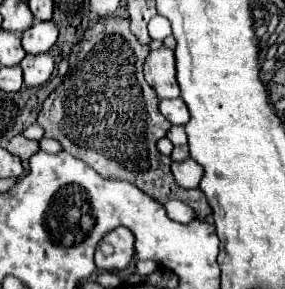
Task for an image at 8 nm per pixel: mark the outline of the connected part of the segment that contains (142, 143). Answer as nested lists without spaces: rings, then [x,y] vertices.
[[[100,18],[94,26],[90,26],[82,40],[74,44],[68,64],[70,70],[62,78],[60,86],[46,98],[42,112],[38,114],[38,124],[44,128],[46,138],[58,140],[68,154],[74,158],[86,162],[90,168],[94,168],[104,178],[116,178],[116,180],[128,180],[136,184],[142,192],[158,200],[160,204],[166,204],[168,200],[180,200],[188,204],[194,210],[196,218],[206,218],[212,214],[206,196],[200,188],[186,190],[180,188],[170,172],[170,156],[162,156],[156,148],[156,142],[168,134],[172,124],[160,114],[158,110],[158,96],[144,80],[144,60],[148,56],[150,48],[140,44],[134,34],[130,32],[130,20],[128,18]]]

